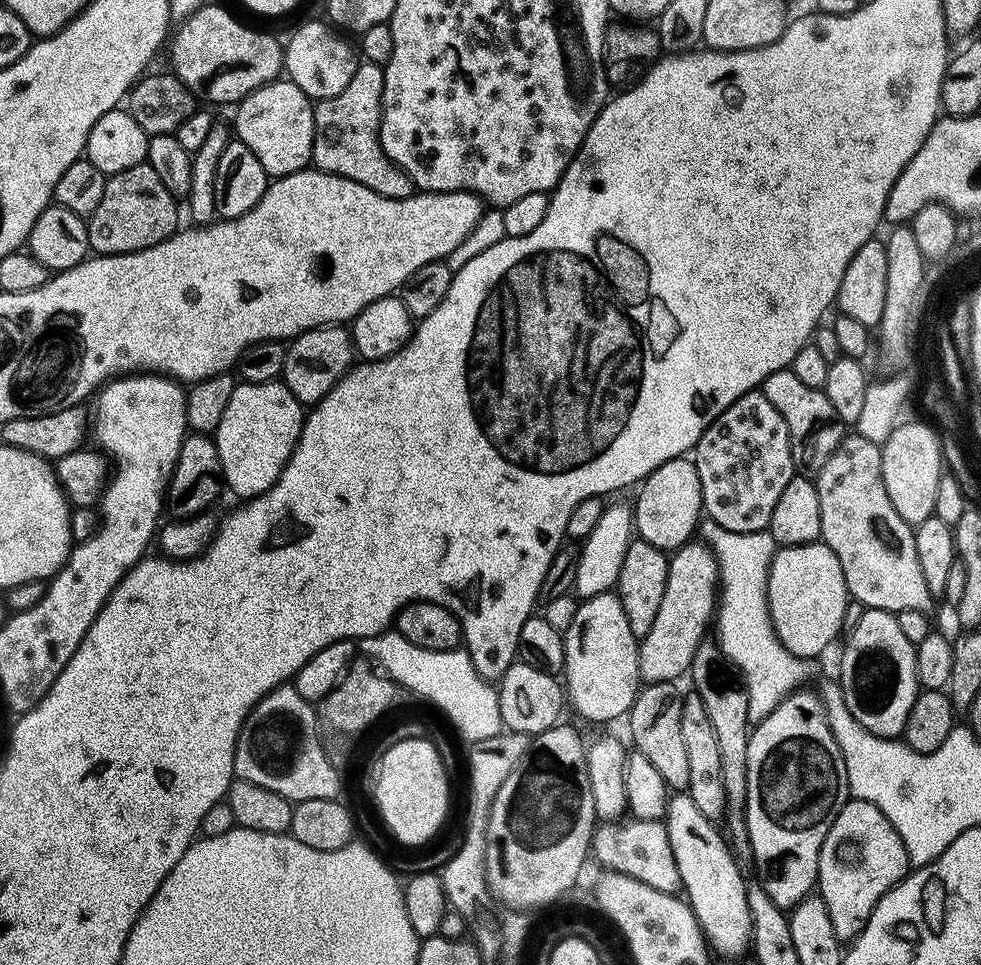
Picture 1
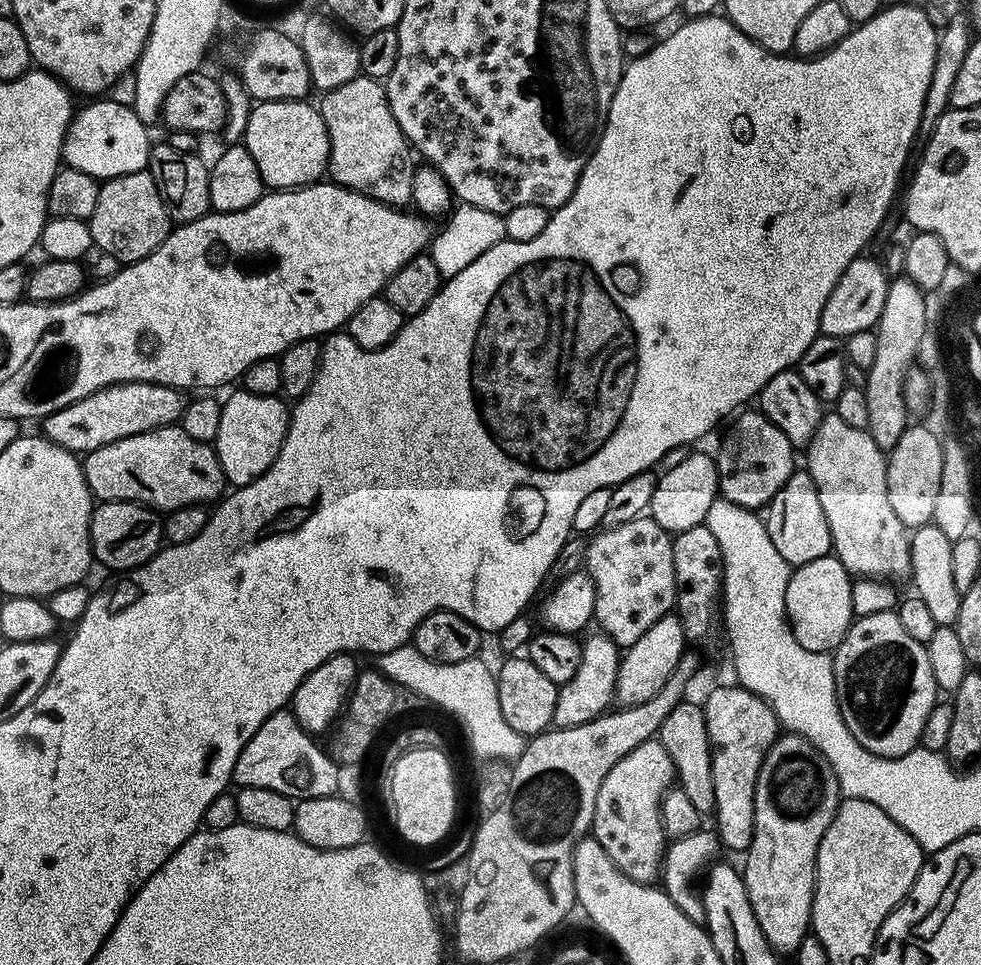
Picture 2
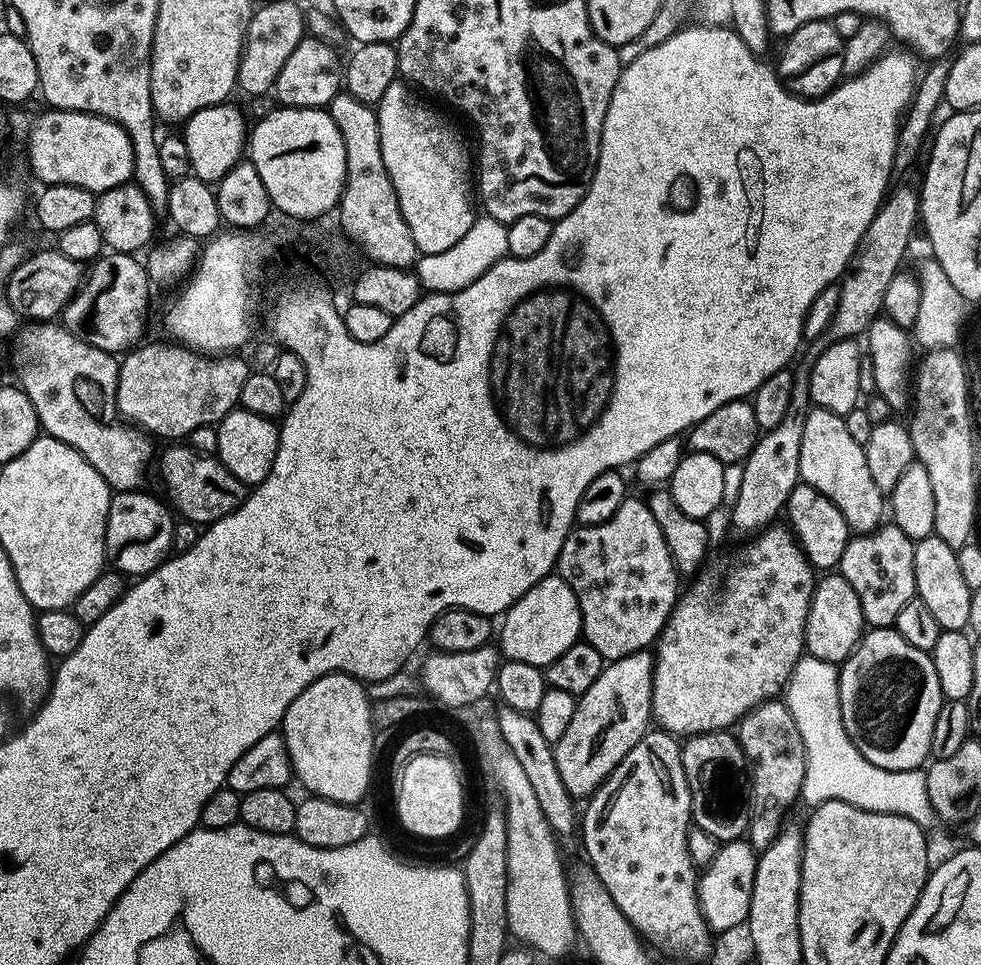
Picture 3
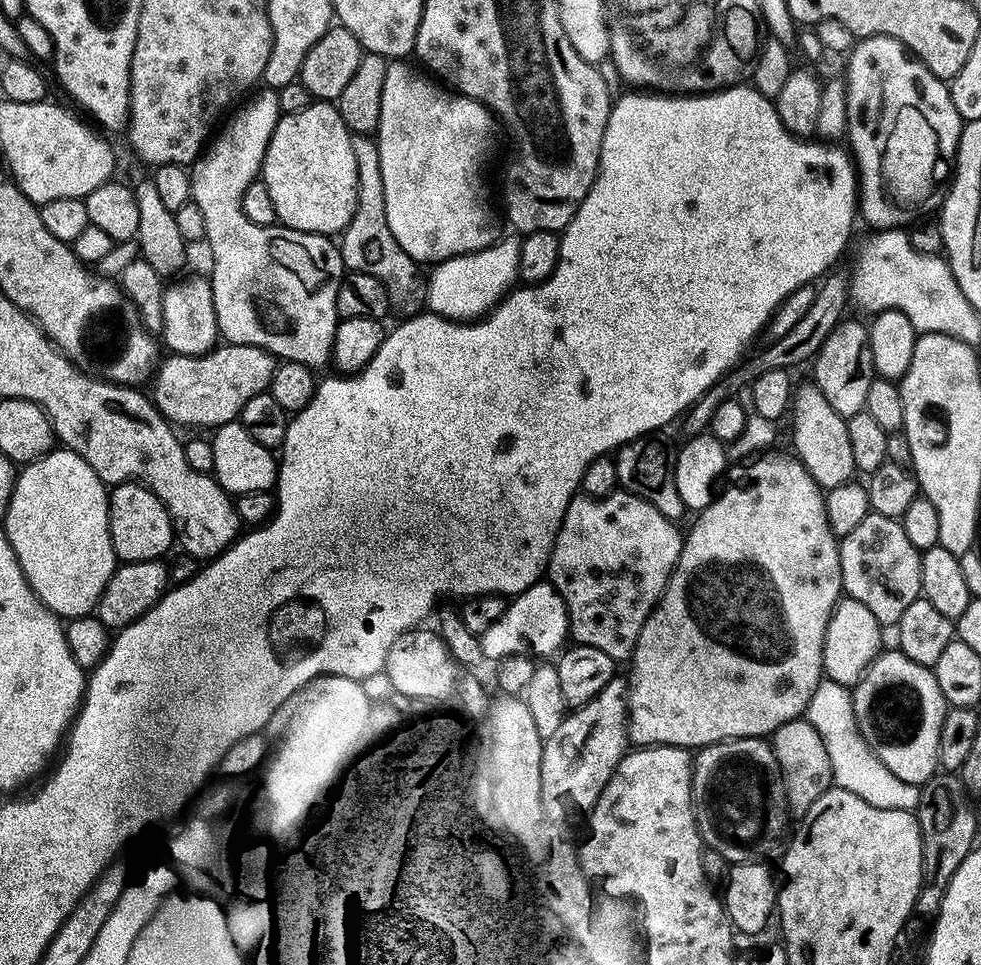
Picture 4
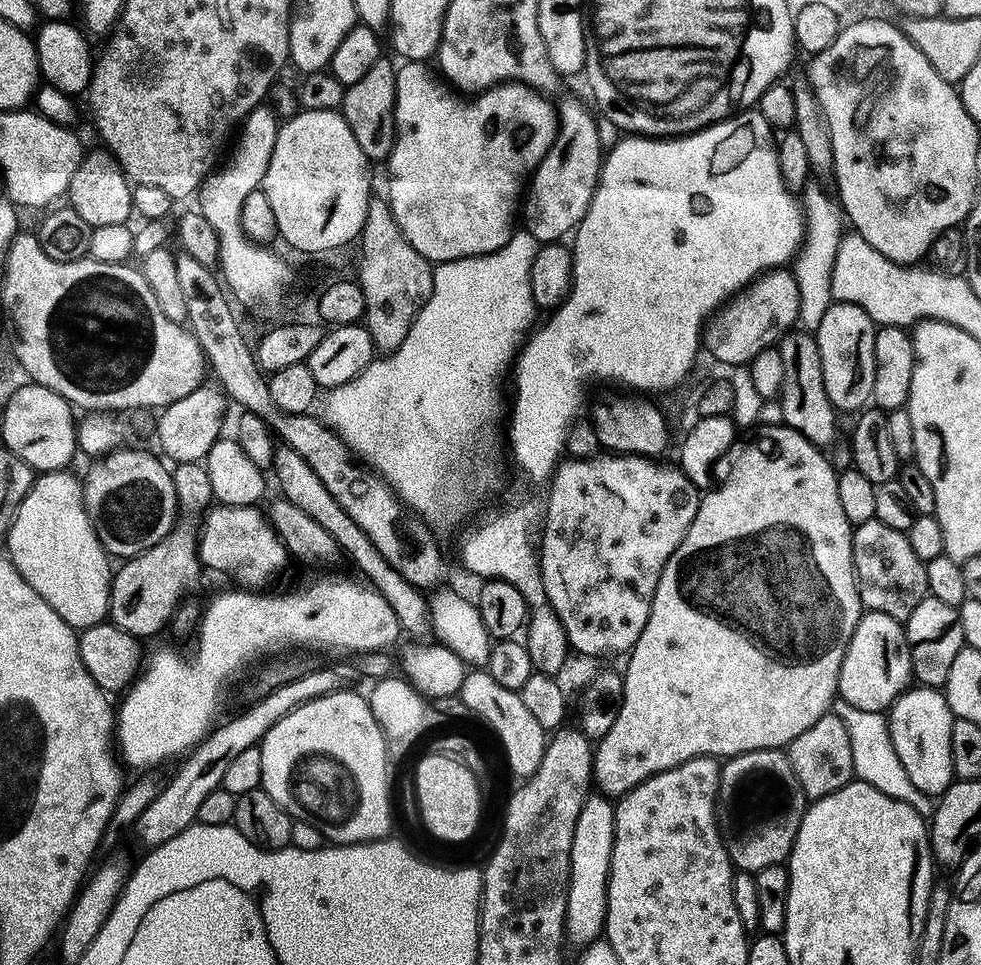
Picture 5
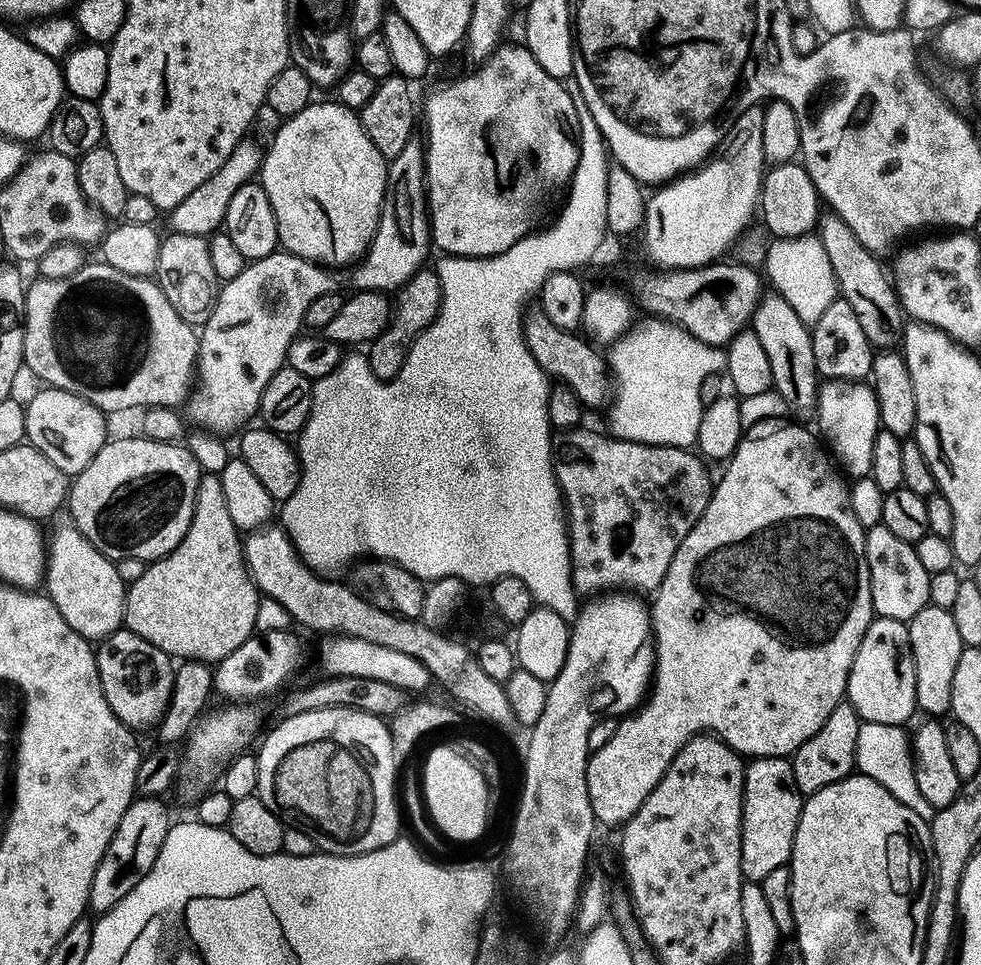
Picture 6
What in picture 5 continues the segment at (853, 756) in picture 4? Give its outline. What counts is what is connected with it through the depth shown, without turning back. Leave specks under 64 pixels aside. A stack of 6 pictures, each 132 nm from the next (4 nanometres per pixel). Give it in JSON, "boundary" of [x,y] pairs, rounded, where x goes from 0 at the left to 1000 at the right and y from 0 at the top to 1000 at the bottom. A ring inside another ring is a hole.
{"boundary":[[[859,727],[853,728],[850,737],[858,744],[858,748],[862,748],[862,761],[866,761],[866,777],[871,777],[872,803],[887,815],[899,819],[899,823],[907,827],[915,827],[915,831],[924,831],[924,835],[931,837],[935,844],[945,847],[948,841],[948,826],[928,810],[924,802],[924,794],[915,790],[915,781],[907,765],[904,741],[901,738],[875,736]]]}

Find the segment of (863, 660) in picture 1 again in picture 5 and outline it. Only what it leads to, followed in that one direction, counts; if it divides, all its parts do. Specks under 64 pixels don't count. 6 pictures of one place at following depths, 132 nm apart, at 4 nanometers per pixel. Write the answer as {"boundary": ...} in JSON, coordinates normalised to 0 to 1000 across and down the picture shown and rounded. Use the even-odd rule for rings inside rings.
{"boundary":[[[941,711],[927,712],[925,717],[917,718],[903,741],[915,790],[924,794],[928,810],[948,827],[958,826],[972,807],[968,781],[968,756],[972,743],[961,716]]]}

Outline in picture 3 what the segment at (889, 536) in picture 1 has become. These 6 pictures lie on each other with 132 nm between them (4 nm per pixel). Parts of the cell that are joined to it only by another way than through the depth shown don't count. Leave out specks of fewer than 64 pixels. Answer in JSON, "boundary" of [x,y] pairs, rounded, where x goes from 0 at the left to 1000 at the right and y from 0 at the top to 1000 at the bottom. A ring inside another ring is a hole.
{"boundary":[[[834,422],[824,428],[818,451],[815,497],[842,512],[854,524],[870,552],[889,551],[897,546],[897,534],[903,531],[903,514],[891,504],[887,483],[883,483],[881,462],[871,458],[866,446],[862,446],[860,432]]]}

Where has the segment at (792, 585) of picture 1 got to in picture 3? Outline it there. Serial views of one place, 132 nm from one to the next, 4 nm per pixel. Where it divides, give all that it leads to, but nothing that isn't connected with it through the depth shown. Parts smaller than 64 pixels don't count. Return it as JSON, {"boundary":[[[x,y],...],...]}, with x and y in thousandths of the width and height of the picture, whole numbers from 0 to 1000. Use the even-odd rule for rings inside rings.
{"boundary":[[[855,595],[841,597],[844,598],[837,605],[835,602],[828,610],[828,623],[820,654],[820,669],[823,679],[855,690],[873,673],[873,667],[877,664],[879,652],[882,650],[881,637],[875,624],[875,616],[871,616],[866,603],[862,603],[862,599]]]}

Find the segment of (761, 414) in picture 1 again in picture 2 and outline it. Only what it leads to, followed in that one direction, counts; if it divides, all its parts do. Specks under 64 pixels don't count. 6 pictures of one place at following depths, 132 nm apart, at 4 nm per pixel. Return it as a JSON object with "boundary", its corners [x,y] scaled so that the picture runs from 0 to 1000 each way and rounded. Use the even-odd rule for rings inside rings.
{"boundary":[[[755,426],[745,436],[746,453],[739,458],[738,469],[732,473],[734,490],[732,510],[735,515],[754,525],[773,528],[786,522],[796,504],[806,495],[812,481],[807,474],[809,461],[805,458],[805,454],[801,454],[801,450],[797,450],[797,446],[789,441],[789,437],[781,434],[778,427],[762,426]]]}

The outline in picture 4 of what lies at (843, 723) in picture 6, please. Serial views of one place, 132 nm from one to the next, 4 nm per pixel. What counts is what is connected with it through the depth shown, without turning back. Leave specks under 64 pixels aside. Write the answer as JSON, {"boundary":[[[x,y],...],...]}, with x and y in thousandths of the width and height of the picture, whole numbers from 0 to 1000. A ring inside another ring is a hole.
{"boundary":[[[817,744],[793,752],[791,758],[786,760],[785,770],[787,780],[791,782],[795,806],[799,810],[803,840],[811,848],[821,846],[826,835],[830,835],[830,831],[834,831],[834,827],[838,827],[838,823],[850,812],[842,769],[838,767],[838,761],[834,761],[834,756],[824,745]]]}

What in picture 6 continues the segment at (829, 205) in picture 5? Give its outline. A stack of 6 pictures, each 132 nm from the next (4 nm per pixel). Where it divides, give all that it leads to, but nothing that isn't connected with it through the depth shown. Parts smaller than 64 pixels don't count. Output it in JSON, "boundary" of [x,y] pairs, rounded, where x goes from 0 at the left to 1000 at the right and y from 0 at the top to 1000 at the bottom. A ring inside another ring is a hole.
{"boundary":[[[824,241],[803,248],[790,246],[782,254],[777,276],[781,280],[780,287],[783,286],[787,292],[786,297],[801,309],[801,313],[808,318],[809,325],[825,340],[838,330],[838,324],[846,317],[846,313],[853,310],[855,298],[850,288],[850,280],[835,244]]]}

